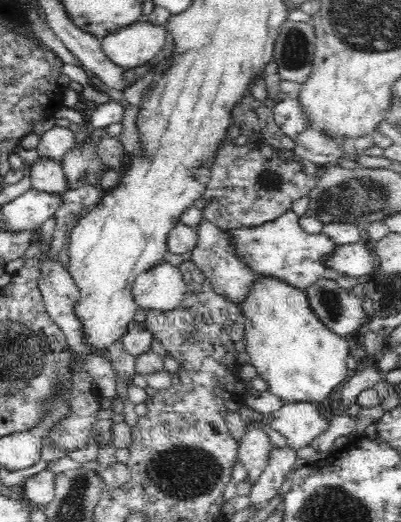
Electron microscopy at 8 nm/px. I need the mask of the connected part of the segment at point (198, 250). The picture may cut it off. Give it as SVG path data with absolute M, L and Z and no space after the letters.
M202 218L199 226L195 226L195 231L199 235L199 240L197 240L197 244L192 250L193 264L203 273L203 277L211 283L211 288L217 294L239 305L239 316L241 317L241 302L247 298L247 294L249 294L249 290L251 290L251 286L253 286L258 276L236 256L232 238L225 229L219 228L212 222Z

